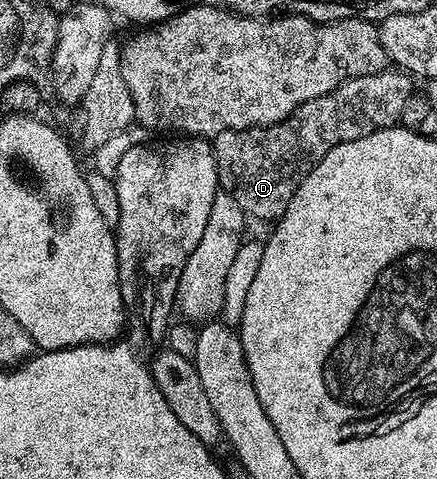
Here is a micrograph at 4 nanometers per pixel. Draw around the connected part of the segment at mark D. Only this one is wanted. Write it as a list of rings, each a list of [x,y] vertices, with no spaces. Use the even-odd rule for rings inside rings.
[[[405,70],[381,71],[345,80],[336,90],[304,102],[291,116],[266,128],[224,130],[213,137],[219,189],[235,200],[247,217],[277,221],[300,182],[328,150],[398,124],[408,98],[415,95],[415,81]]]

